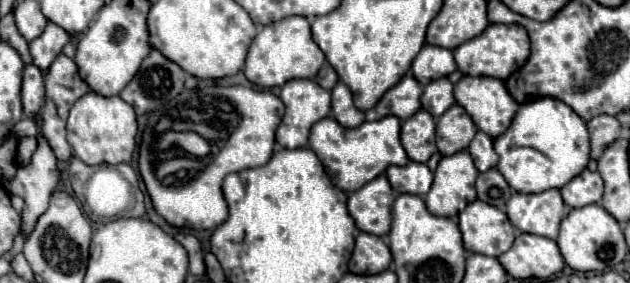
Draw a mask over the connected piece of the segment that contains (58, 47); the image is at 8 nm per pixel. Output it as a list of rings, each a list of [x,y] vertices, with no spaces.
[[[48,22],[42,36],[38,36],[36,40],[30,42],[32,64],[38,66],[40,70],[46,70],[54,62],[54,58],[62,52],[66,42],[70,42],[72,38],[78,40],[80,34],[70,34],[70,32],[62,30],[60,26],[56,26],[54,22]]]

